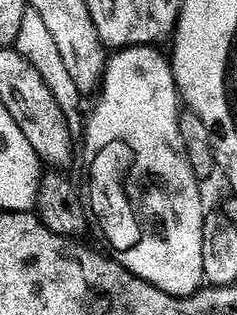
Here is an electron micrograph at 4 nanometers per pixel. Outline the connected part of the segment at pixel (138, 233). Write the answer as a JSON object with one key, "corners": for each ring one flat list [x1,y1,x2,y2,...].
{"corners":[[125,46,117,49,114,56,107,59,104,67,103,81,98,87,98,94,101,98,97,100,96,107,92,110,92,115,88,118,88,127,84,130,84,150,88,153,88,158,92,163,88,166,88,194,92,197,90,210,96,213,96,218,100,221,100,226,104,229,104,234,108,237,108,242,113,246,115,257,120,265,125,266,132,274,138,275,142,280,146,280,151,286,157,286,162,292,172,294,175,298,188,298,205,285,204,265,202,264,202,248,204,247,204,198,200,195,201,179,196,177,194,168,190,168,188,157,184,155,180,144,180,115,182,113,182,99,180,91,176,88,172,63,167,57,159,54,156,46]]}

